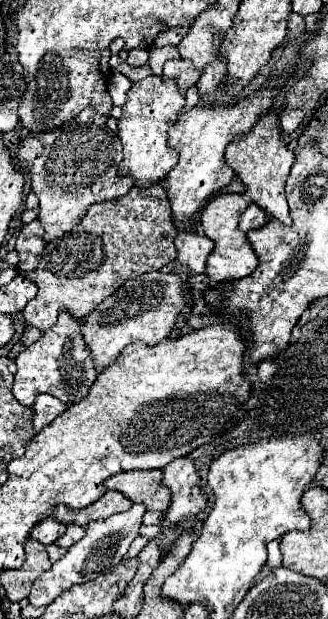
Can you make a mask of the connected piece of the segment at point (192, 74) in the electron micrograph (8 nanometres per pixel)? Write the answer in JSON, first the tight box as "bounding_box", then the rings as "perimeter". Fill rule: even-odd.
{"bounding_box":[161,59,201,95],"perimeter":[[[173,59],[173,61],[165,63],[161,77],[163,79],[175,79],[175,81],[179,81],[179,89],[185,95],[185,91],[199,81],[201,73],[195,69],[193,63],[187,63],[185,59]]]}

